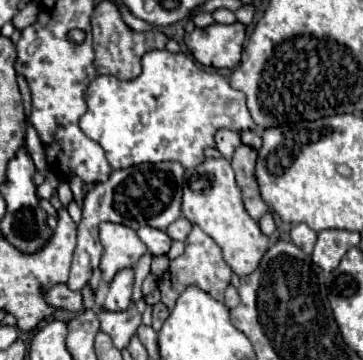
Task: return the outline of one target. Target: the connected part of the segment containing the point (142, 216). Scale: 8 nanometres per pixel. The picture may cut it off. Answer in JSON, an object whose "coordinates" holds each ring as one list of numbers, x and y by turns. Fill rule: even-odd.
{"coordinates":[[158,162,130,166,128,170,114,170,106,182,100,182,88,190,82,208,82,220,78,224,78,242,70,266,70,278,66,282,68,288,82,290,90,280,92,270,100,264,102,244,98,238,98,226,102,222,124,222,124,216,130,216,130,228,134,230,144,224,166,230,176,218,180,218,182,184,184,168,178,162]]}

